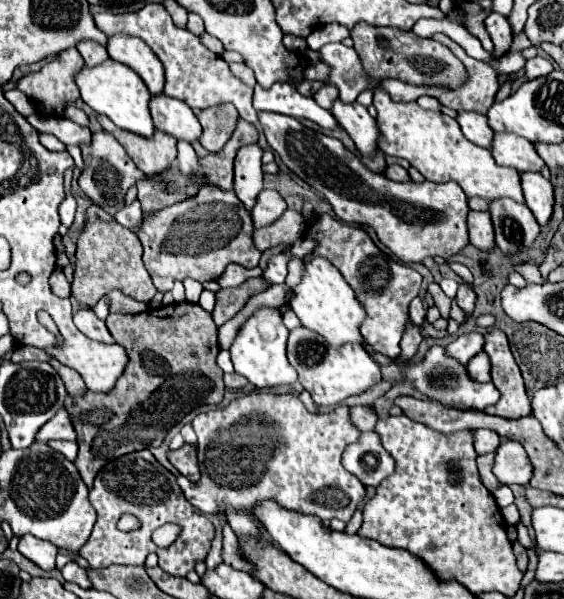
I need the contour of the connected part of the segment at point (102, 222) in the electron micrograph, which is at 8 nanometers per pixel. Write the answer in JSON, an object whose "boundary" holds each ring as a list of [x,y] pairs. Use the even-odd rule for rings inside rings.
{"boundary":[[[92,205],[84,213],[86,223],[80,231],[80,239],[76,241],[76,273],[72,281],[72,295],[84,307],[94,307],[100,297],[104,297],[112,289],[120,289],[136,301],[148,303],[156,287],[142,263],[142,245],[140,239],[124,229],[114,217],[110,217],[104,209]]]}

